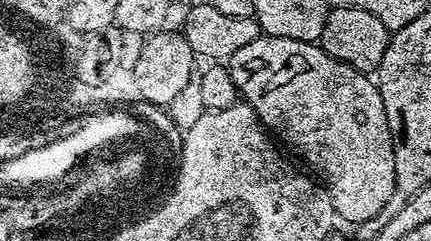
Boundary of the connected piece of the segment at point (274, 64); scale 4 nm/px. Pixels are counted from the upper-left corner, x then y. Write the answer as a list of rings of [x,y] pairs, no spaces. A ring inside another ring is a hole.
[[[263,33],[254,41],[250,41],[250,45],[238,49],[238,53],[229,57],[226,66],[228,76],[232,78],[232,84],[236,86],[237,96],[251,107],[253,113],[260,118],[261,125],[271,132],[281,144],[289,143],[313,167],[311,170],[315,172],[324,190],[328,192],[336,214],[341,220],[345,219],[346,222],[350,223],[349,225],[357,225],[374,218],[376,213],[381,212],[382,205],[386,205],[386,201],[390,200],[390,195],[394,193],[395,189],[394,145],[392,144],[391,131],[387,125],[386,110],[383,109],[379,89],[365,72],[355,71],[350,65],[330,57],[316,43],[294,41],[290,37],[274,37]]]

